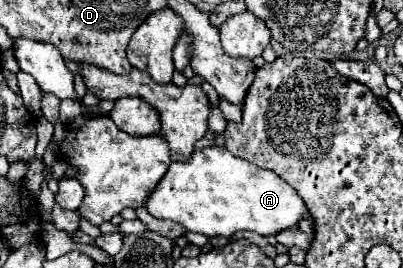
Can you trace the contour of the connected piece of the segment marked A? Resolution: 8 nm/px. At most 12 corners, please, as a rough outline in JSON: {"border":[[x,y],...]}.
{"border":[[226,147],[172,163],[146,209],[186,231],[276,235],[296,189]]}

